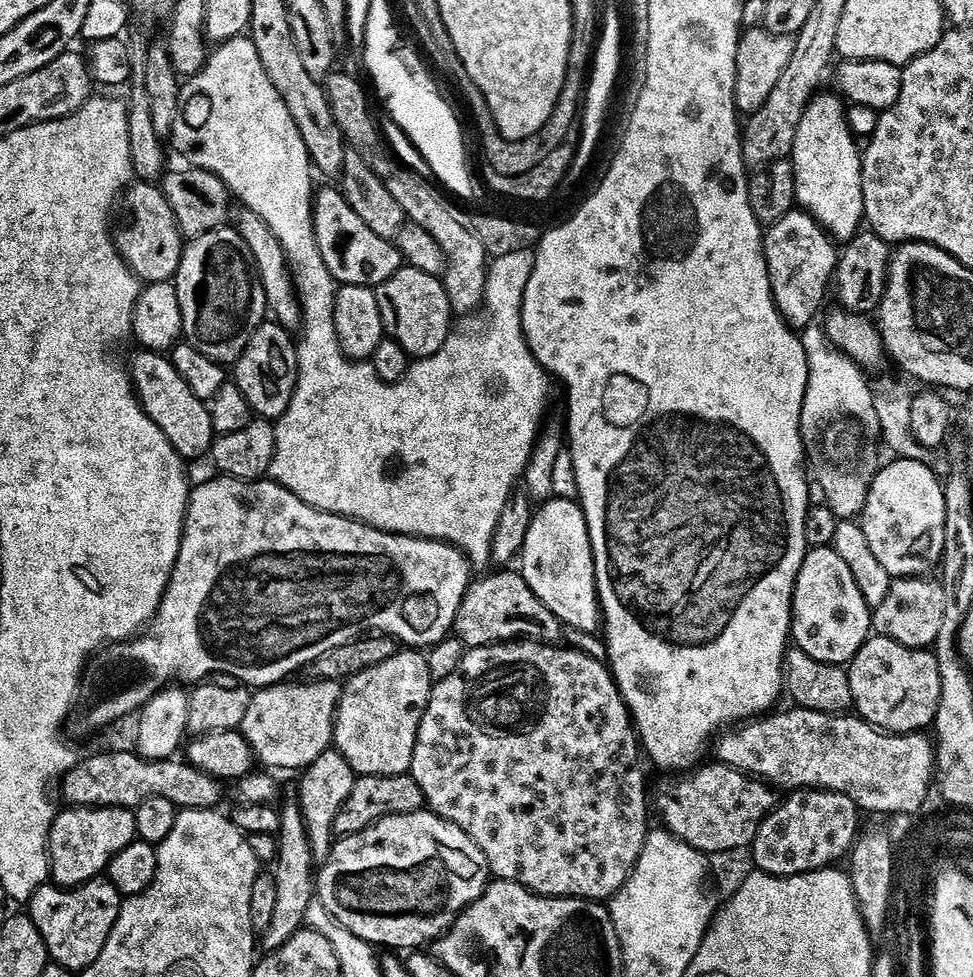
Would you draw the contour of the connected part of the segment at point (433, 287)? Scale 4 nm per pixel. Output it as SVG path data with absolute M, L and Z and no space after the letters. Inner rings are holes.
M405 266L397 270L394 278L380 284L375 294L382 313L385 335L396 340L408 356L425 360L442 350L454 331L454 313L441 277L426 274L420 268Z

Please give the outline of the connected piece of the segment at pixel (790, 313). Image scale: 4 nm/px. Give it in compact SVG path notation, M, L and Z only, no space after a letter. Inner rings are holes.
M793 210L786 214L786 218L771 225L763 233L763 238L772 297L776 309L780 311L780 317L793 330L813 327L817 323L816 315L819 314L824 299L830 296L830 285L838 263L837 245L821 228L820 223L803 210Z

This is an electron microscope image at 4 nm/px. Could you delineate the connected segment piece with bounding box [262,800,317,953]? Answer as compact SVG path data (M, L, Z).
M292 800L281 807L280 831L276 838L278 858L272 875L278 889L278 898L270 926L262 934L262 948L265 953L276 952L282 946L286 946L286 942L290 942L290 938L294 938L294 934L298 934L301 928L305 927L306 910L309 909L312 898L317 895L316 861L313 858L305 818L297 801Z

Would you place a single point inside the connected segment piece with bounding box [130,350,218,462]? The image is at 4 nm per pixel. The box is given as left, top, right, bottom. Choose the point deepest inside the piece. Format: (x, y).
(186, 420)

